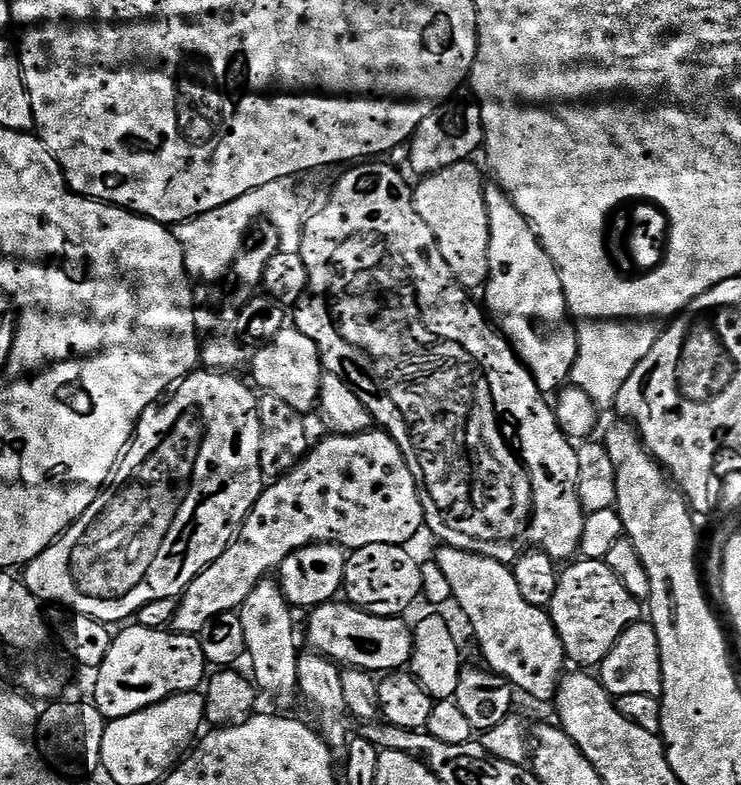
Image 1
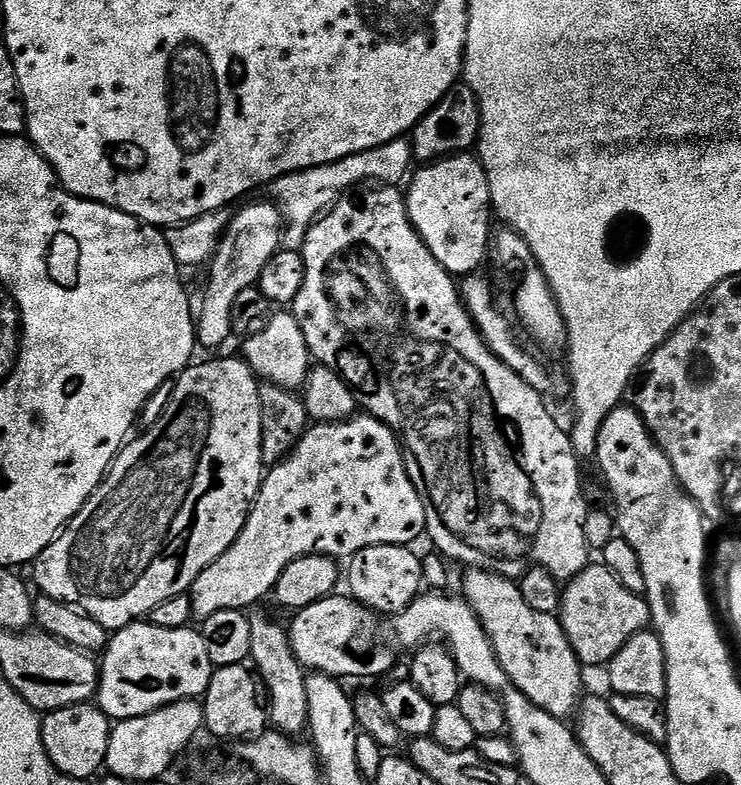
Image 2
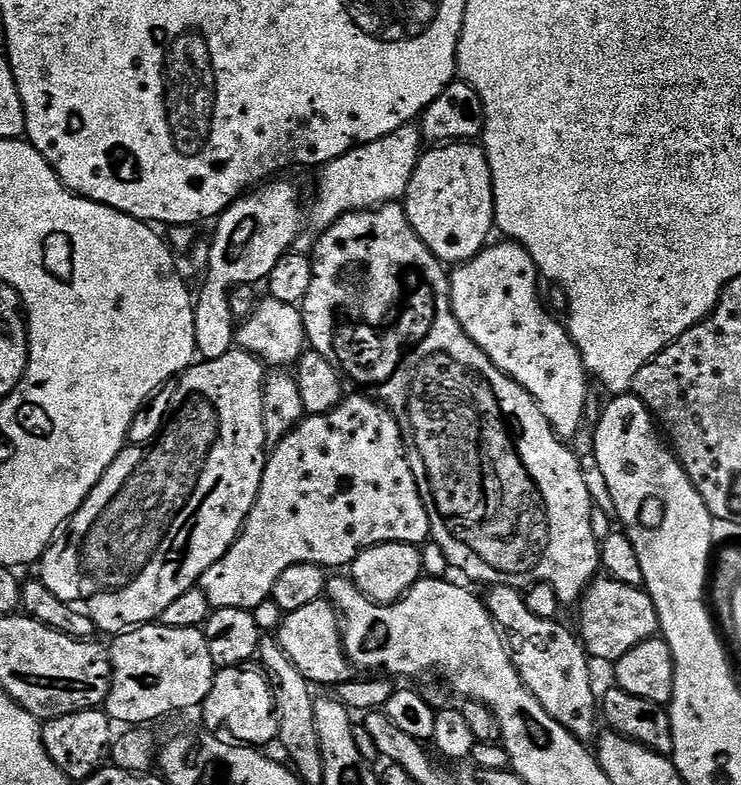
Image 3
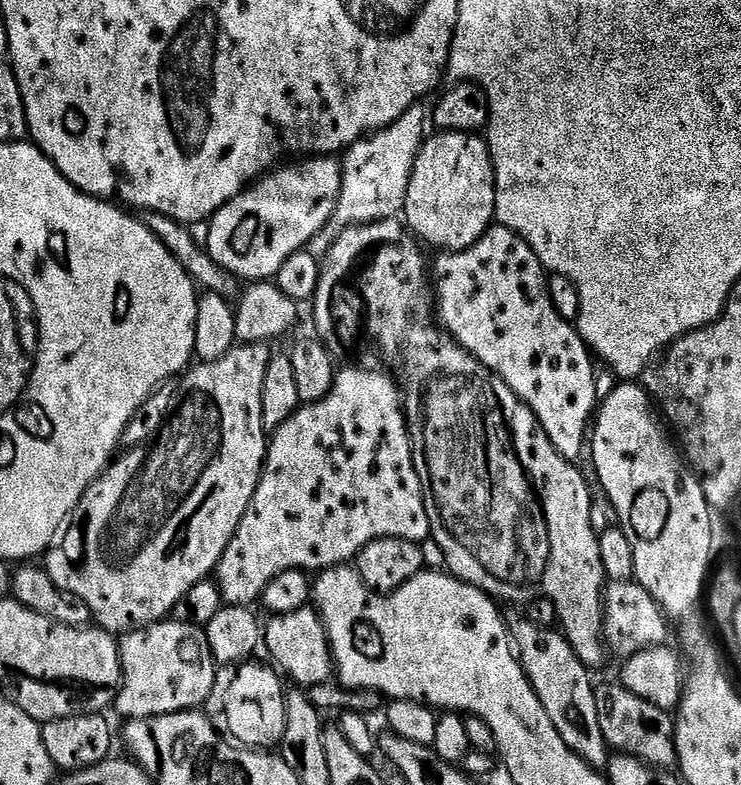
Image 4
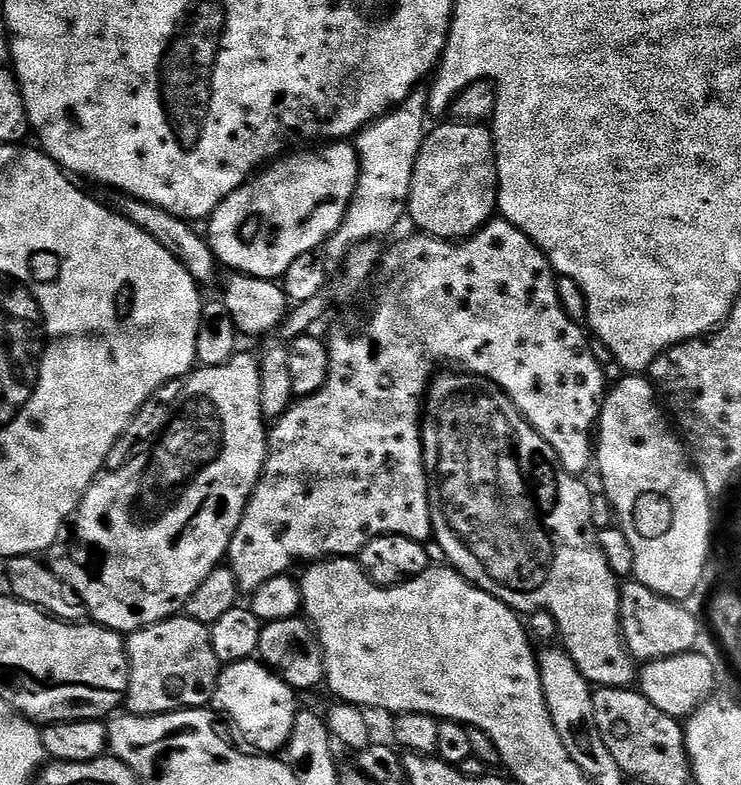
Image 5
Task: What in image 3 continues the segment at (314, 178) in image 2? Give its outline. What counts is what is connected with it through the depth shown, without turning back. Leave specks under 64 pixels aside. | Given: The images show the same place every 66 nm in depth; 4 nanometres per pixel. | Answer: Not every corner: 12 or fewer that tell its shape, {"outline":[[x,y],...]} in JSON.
{"outline":[[415,123],[323,165],[317,229],[403,201]]}

